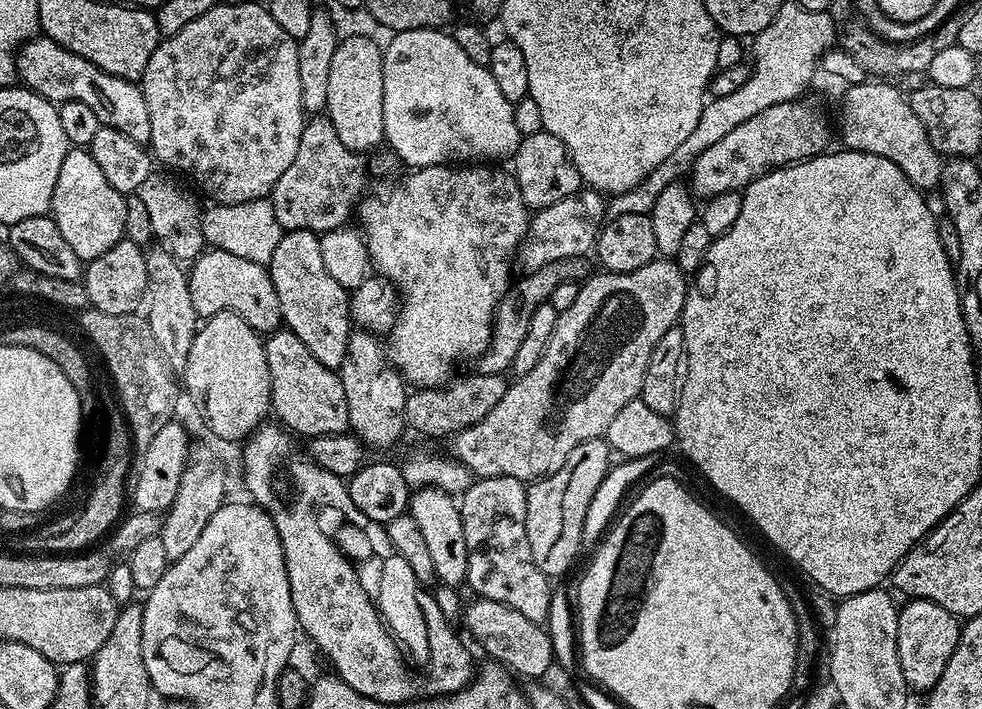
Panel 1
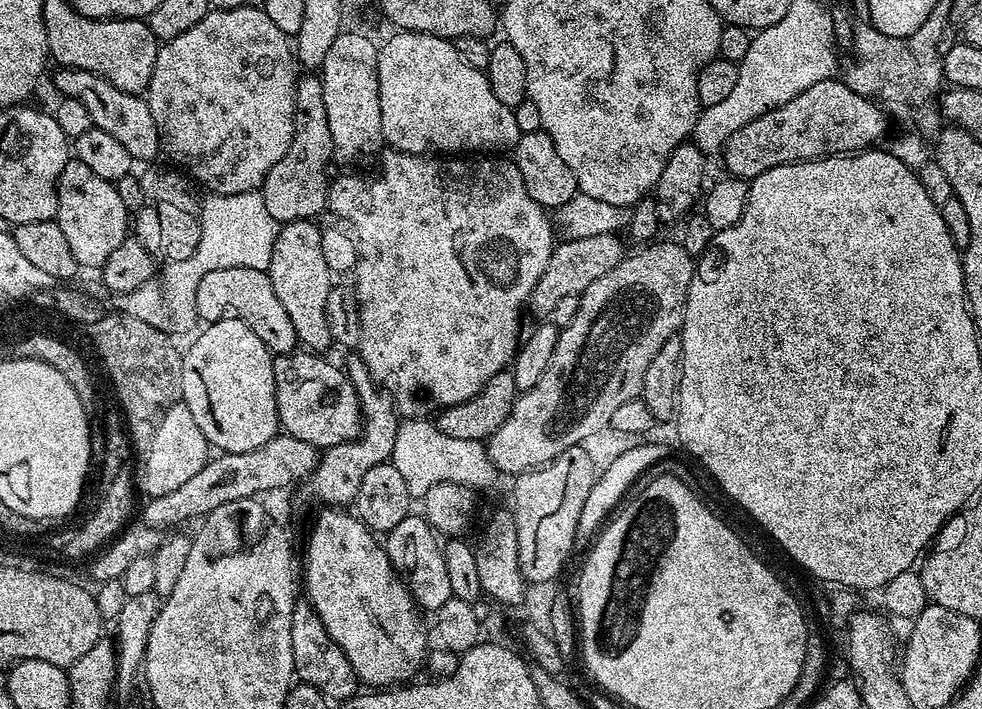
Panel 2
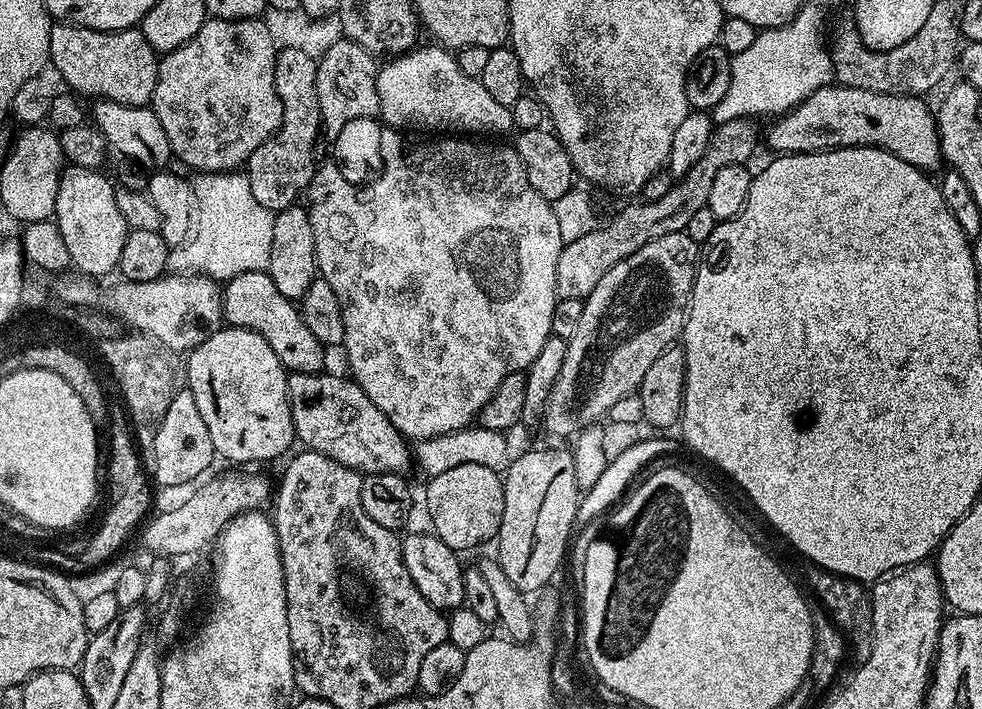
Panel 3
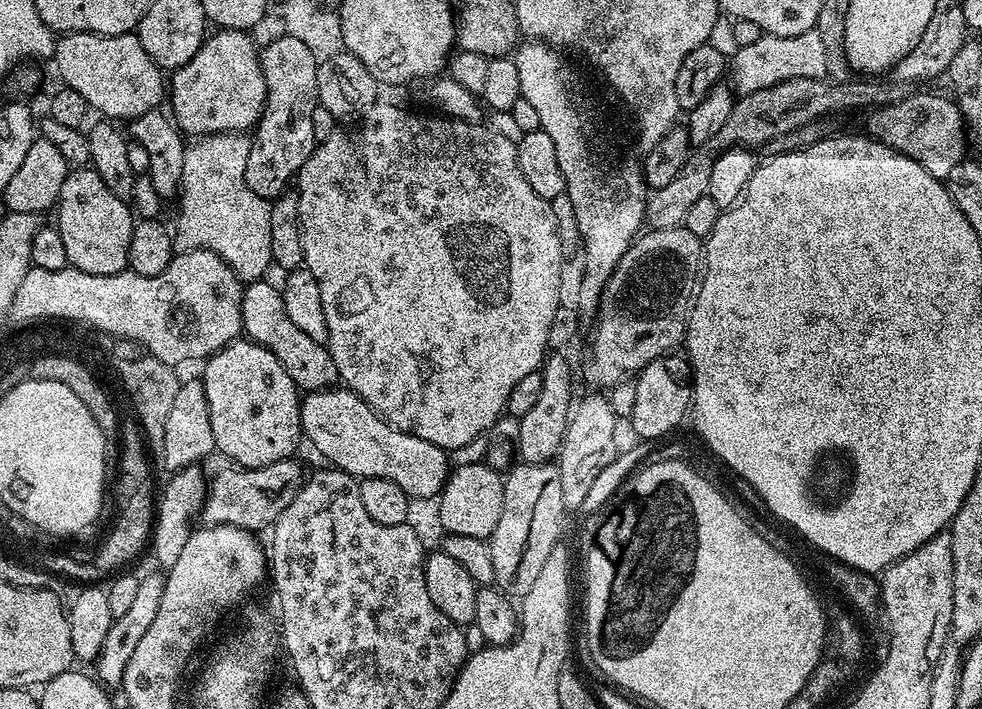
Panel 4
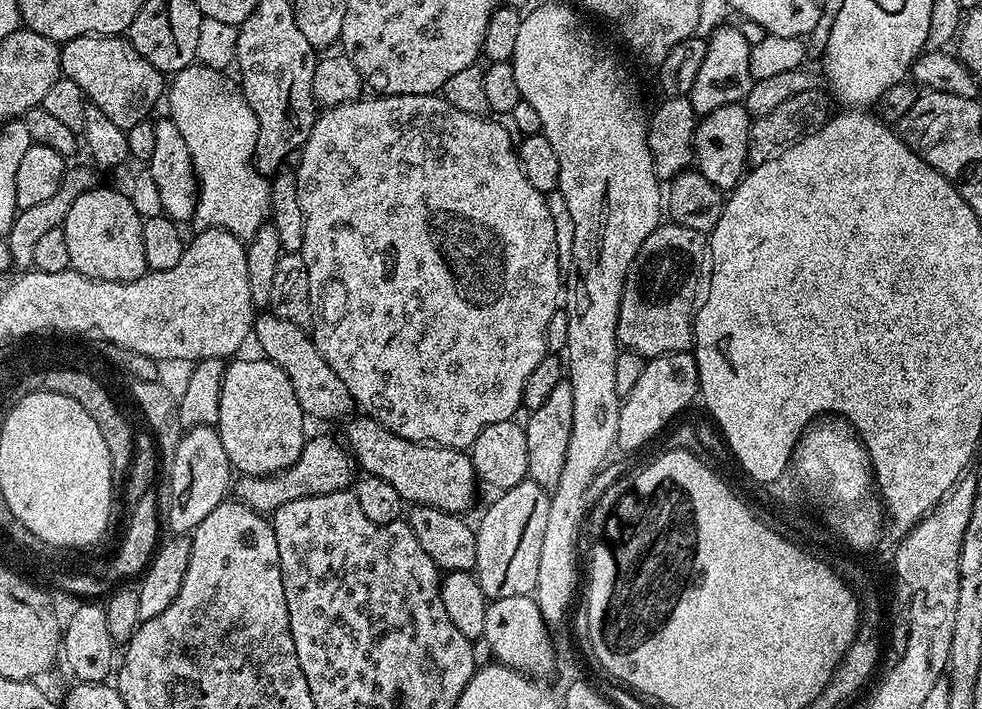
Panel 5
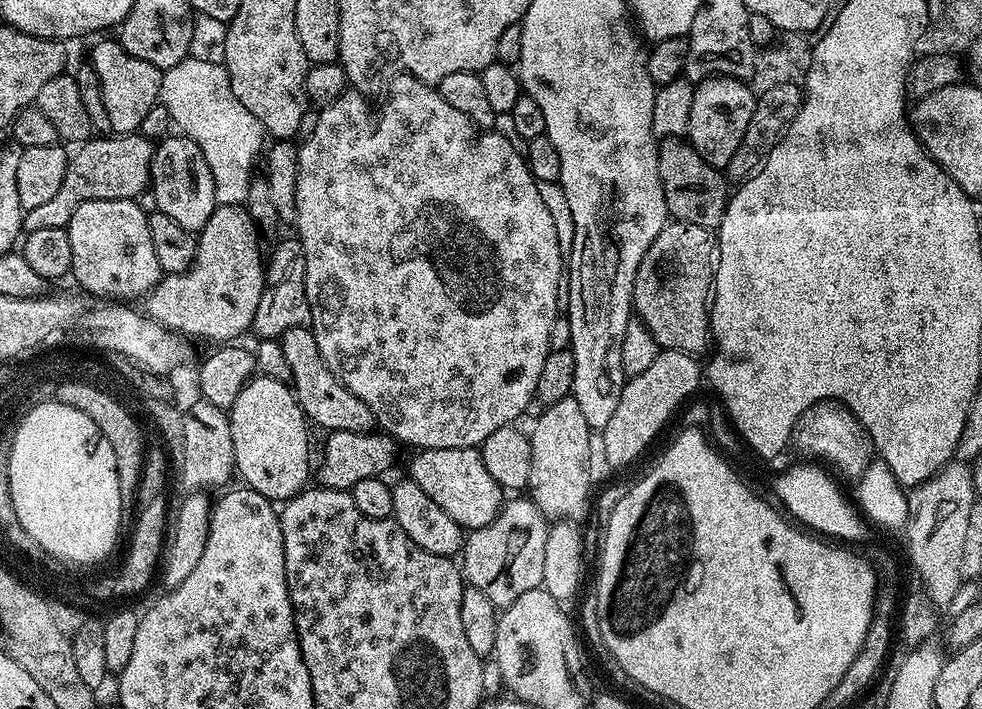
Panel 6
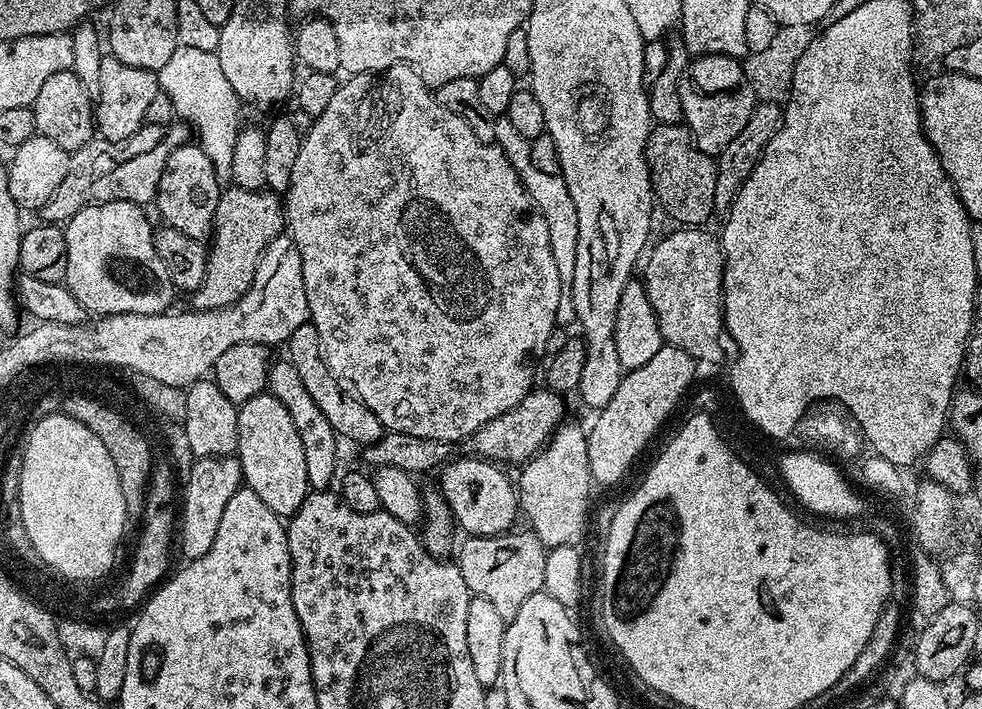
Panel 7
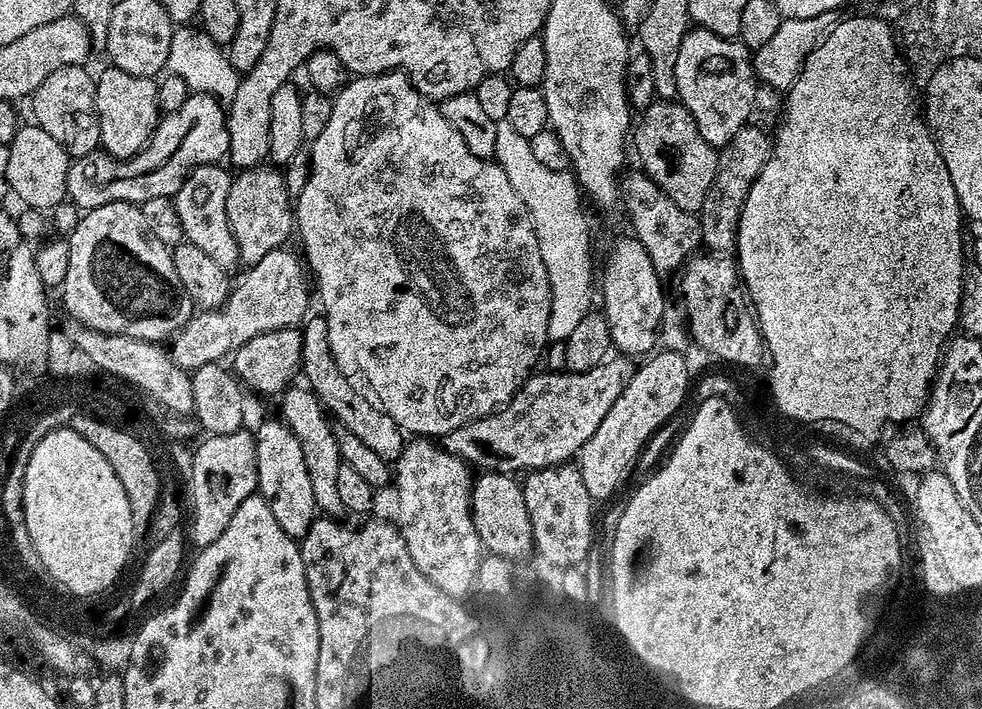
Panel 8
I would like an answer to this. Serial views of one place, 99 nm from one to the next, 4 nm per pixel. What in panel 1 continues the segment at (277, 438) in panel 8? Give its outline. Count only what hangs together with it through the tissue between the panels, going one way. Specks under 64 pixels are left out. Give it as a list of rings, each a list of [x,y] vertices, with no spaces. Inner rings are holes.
[[[219,312],[199,325],[182,375],[183,391],[188,391],[201,418],[218,439],[243,442],[269,419],[272,391],[264,340],[238,314]]]

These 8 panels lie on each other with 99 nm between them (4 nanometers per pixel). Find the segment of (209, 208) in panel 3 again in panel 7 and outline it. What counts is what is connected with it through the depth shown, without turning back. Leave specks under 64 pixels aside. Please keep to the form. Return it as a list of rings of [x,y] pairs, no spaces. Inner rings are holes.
[[[179,45],[166,61],[166,66],[160,68],[158,75],[161,92],[170,94],[177,117],[191,126],[201,150],[206,158],[210,158],[216,176],[221,182],[231,181],[234,142],[238,142],[242,127],[242,102],[234,94],[234,86],[230,86],[226,74],[222,74],[222,65],[218,63],[216,53]]]

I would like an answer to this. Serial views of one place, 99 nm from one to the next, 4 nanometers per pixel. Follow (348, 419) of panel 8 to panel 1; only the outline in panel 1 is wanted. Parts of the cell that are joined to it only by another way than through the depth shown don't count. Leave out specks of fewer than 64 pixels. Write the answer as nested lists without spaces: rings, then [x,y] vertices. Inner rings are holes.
[[[209,247],[195,260],[191,261],[187,273],[188,285],[190,286],[190,302],[194,302],[197,317],[207,318],[219,312],[233,312],[261,334],[271,334],[281,327],[284,315],[278,302],[278,290],[274,290],[274,282],[270,278],[265,265],[250,262],[250,258],[238,258],[238,254],[230,254],[221,248]]]

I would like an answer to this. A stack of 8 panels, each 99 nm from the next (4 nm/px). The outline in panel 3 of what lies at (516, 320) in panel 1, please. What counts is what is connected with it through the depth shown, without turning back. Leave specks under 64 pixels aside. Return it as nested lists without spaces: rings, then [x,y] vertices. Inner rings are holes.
[[[747,119],[731,120],[726,124],[719,125],[712,133],[710,146],[706,146],[706,154],[702,154],[702,158],[698,158],[698,162],[694,162],[694,166],[690,166],[690,170],[686,170],[686,174],[679,177],[673,183],[672,188],[666,190],[666,194],[662,194],[662,198],[639,202],[640,204],[632,204],[636,202],[625,203],[628,205],[613,220],[608,220],[605,224],[603,221],[599,226],[590,229],[586,234],[582,234],[582,238],[574,238],[574,242],[565,244],[562,254],[558,254],[558,266],[556,267],[557,297],[561,300],[578,298],[584,301],[594,290],[594,286],[598,286],[598,282],[602,282],[603,276],[614,266],[618,266],[618,262],[630,258],[630,254],[634,254],[634,250],[642,250],[642,246],[646,246],[646,242],[654,242],[654,238],[662,238],[662,234],[685,231],[691,216],[696,211],[708,207],[710,190],[714,186],[714,177],[717,176],[718,170],[722,170],[722,166],[747,165],[749,163],[748,159],[751,158],[752,151],[756,148],[756,139],[759,136],[761,139],[762,136],[761,129],[759,132],[752,124],[755,123],[751,119]]]

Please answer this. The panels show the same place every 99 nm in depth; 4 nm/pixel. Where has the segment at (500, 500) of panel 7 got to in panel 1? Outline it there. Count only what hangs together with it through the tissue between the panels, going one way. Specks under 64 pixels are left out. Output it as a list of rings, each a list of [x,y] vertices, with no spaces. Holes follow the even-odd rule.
[[[287,330],[271,333],[264,340],[264,349],[266,366],[270,366],[272,412],[289,433],[300,438],[311,438],[349,431],[346,390],[342,390],[337,369],[322,366],[322,362],[306,350],[302,338]]]

